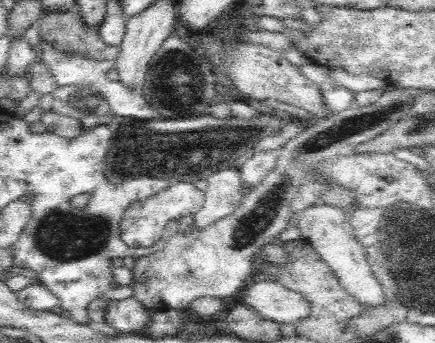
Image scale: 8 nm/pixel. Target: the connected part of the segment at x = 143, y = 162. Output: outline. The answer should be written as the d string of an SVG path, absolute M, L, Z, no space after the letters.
M110 115L107 125L112 138L106 157L105 180L126 184L129 180L145 177L177 182L207 180L223 169L233 168L236 160L251 150L263 137L280 134L283 123L292 117L258 115L251 121L243 119L215 119L211 115L175 118L174 120L133 120L130 117Z

